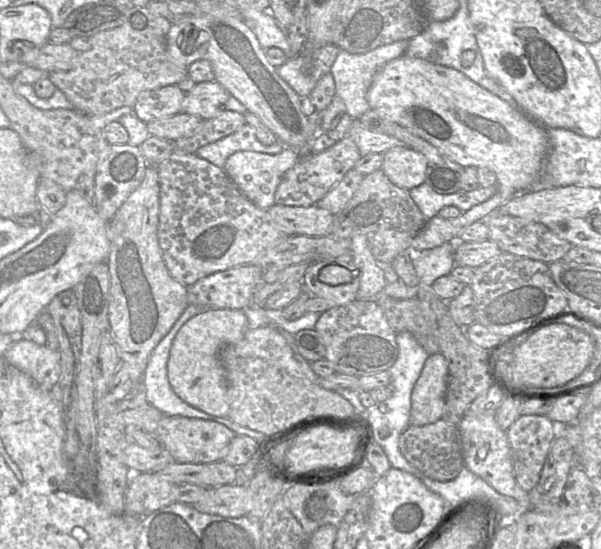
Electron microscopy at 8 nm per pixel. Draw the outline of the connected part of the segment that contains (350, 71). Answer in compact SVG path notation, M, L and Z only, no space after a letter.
M401 40L391 44L382 45L364 54L352 54L340 50L330 72L335 83L335 94L339 96L346 106L346 113L353 119L360 118L362 114L370 109L367 92L372 84L376 73L391 60L405 54L408 40Z

